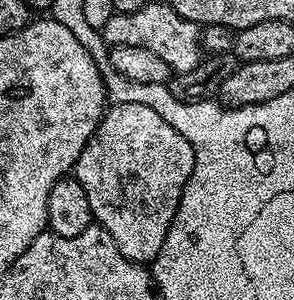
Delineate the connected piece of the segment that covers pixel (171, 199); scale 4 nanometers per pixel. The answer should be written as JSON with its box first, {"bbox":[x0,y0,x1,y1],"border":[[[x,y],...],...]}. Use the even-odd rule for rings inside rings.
{"bbox":[73,103,194,264],"border":[[[115,103],[103,114],[101,123],[94,130],[94,136],[84,145],[80,157],[74,162],[73,178],[84,185],[84,194],[88,196],[88,205],[92,205],[94,223],[112,233],[112,241],[134,263],[153,264],[154,258],[168,237],[172,217],[180,205],[184,185],[194,168],[192,145],[156,113],[143,103]]]}

